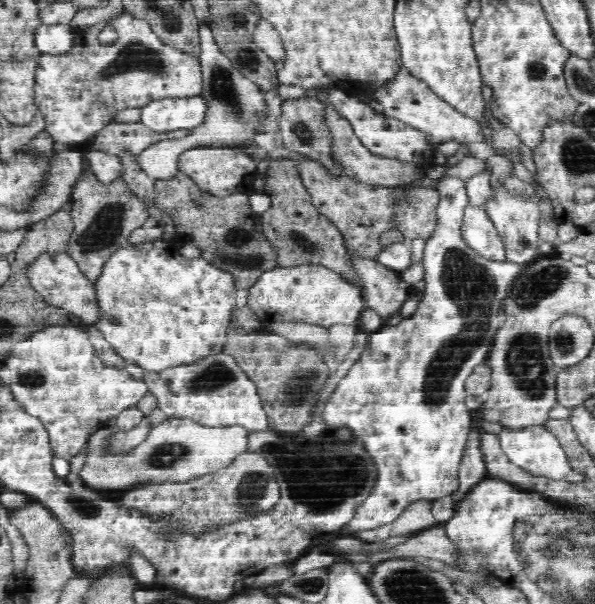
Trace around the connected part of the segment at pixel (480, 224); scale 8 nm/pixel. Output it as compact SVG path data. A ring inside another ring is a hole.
M466 205L460 231L468 247L480 255L496 261L507 259L504 244L482 206Z

